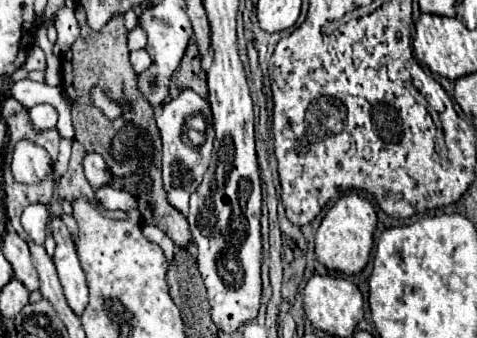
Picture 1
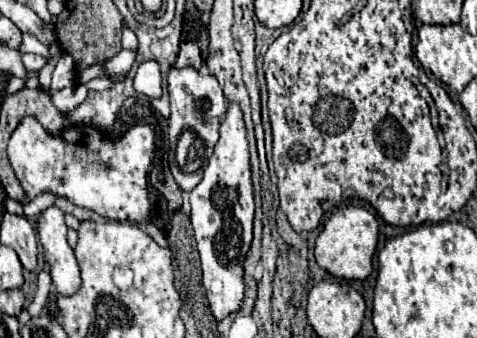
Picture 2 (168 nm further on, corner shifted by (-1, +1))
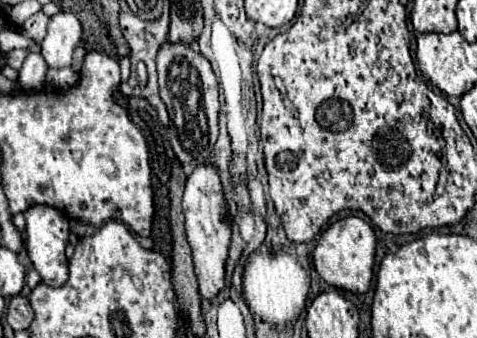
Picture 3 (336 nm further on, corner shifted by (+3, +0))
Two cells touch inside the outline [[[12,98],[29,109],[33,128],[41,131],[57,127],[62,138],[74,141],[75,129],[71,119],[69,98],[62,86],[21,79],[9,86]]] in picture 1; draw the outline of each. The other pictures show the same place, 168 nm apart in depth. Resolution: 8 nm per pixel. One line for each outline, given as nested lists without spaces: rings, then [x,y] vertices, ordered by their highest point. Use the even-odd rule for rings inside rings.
[[[21,79],[9,86],[12,98],[19,101],[27,109],[37,104],[51,104],[58,112],[57,130],[62,138],[74,141],[75,129],[71,119],[69,98],[62,86],[48,86],[42,82]]]
[[[47,103],[33,106],[33,108],[29,109],[29,115],[33,128],[38,131],[54,128],[58,122],[57,109]]]

